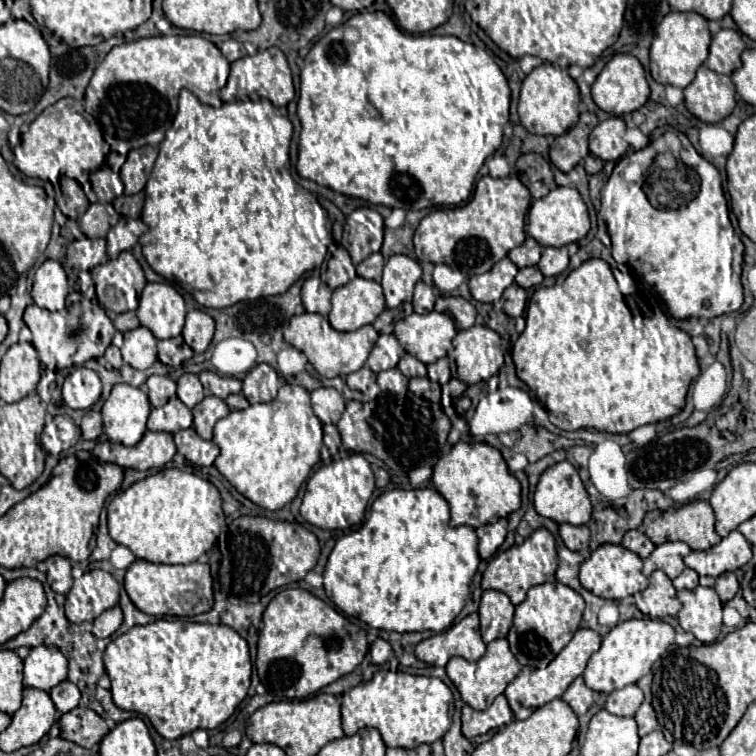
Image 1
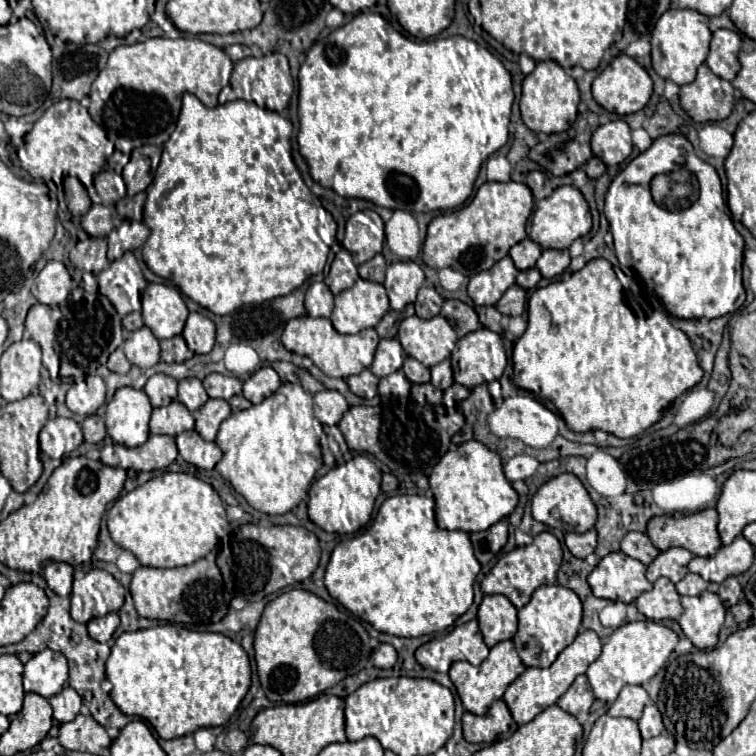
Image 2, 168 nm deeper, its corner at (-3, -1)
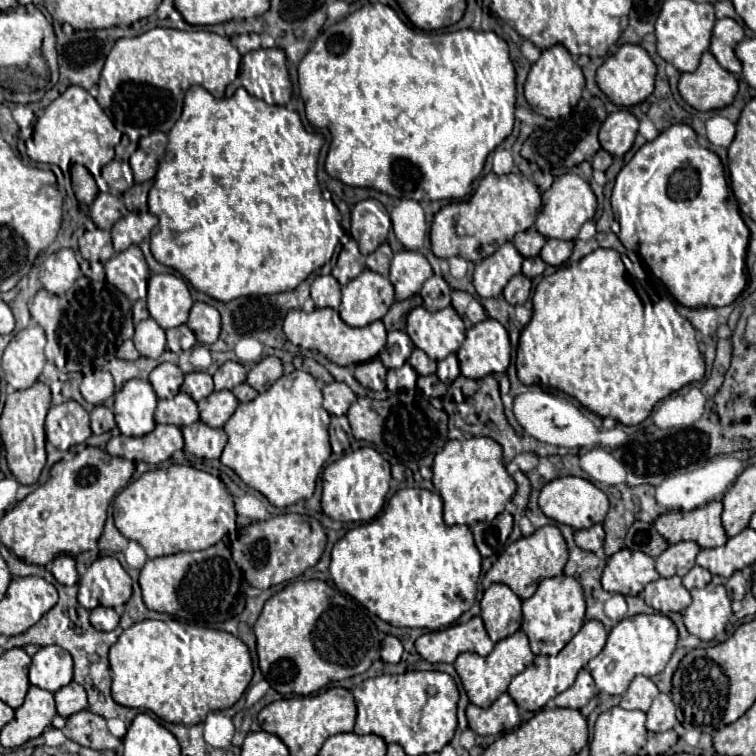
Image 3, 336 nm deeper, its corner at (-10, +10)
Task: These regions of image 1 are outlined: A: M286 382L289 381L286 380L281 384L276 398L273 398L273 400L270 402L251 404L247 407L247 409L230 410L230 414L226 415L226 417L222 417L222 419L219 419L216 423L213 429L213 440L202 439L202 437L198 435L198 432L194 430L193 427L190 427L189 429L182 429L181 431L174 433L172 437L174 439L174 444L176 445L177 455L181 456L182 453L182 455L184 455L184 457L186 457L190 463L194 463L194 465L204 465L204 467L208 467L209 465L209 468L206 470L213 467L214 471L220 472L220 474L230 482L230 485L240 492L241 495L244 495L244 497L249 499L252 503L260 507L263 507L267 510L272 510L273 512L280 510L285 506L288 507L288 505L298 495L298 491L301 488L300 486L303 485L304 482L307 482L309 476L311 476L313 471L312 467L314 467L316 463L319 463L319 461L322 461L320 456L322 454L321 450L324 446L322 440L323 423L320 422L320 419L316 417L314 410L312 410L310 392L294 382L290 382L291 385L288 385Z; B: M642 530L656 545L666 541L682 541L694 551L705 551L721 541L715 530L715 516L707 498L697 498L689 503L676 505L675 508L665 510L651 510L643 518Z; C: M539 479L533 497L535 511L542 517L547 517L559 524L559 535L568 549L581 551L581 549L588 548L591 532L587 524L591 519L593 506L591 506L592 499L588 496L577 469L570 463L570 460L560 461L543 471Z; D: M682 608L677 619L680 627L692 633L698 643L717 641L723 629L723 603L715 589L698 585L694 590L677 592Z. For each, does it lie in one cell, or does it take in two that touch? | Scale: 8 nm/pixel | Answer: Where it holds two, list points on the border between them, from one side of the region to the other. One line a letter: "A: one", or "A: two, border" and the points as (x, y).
A: two, border (213, 440), (219, 449), (212, 463), (213, 466)
B: one
C: two, border (559, 524), (567, 522), (570, 524), (586, 525)
D: one

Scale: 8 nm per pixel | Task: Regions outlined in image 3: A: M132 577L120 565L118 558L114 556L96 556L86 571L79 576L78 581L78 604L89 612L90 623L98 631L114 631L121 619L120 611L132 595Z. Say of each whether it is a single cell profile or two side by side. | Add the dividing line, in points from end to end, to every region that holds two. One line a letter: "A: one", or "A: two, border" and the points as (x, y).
A: two, border (119, 611), (99, 604), (89, 612)

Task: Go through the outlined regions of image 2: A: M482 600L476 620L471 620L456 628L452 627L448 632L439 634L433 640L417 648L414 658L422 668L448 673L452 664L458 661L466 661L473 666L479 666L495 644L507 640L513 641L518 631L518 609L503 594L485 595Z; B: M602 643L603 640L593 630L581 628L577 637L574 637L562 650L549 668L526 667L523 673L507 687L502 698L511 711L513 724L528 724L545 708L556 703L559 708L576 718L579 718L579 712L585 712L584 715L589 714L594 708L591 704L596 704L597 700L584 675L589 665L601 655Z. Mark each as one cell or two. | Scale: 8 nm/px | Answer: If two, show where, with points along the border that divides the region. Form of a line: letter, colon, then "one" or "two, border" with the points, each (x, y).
A: two, border (476, 618), (478, 630), (489, 649)
B: two, border (583, 675), (580, 674), (569, 685), (557, 702)

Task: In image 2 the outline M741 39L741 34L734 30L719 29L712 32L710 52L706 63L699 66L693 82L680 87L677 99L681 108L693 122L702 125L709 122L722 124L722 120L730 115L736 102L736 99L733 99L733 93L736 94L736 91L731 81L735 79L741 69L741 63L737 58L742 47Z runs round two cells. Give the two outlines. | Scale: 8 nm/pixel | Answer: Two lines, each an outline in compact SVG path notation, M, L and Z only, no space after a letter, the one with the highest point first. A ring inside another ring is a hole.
M719 29L712 32L706 63L713 74L728 81L735 79L741 69L737 58L742 47L741 39L741 34L734 30Z
M703 63L695 80L680 87L677 99L693 122L722 124L734 108L733 93L736 91L731 81L719 78Z

